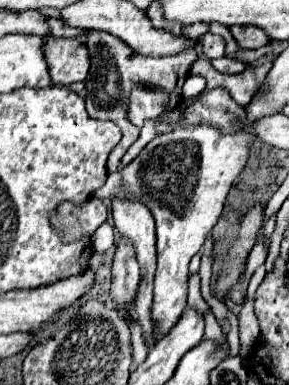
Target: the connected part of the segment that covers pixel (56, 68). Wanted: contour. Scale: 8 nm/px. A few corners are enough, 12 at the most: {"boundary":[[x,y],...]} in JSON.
{"boundary":[[81,38],[43,46],[55,86],[81,82],[89,70]]}

